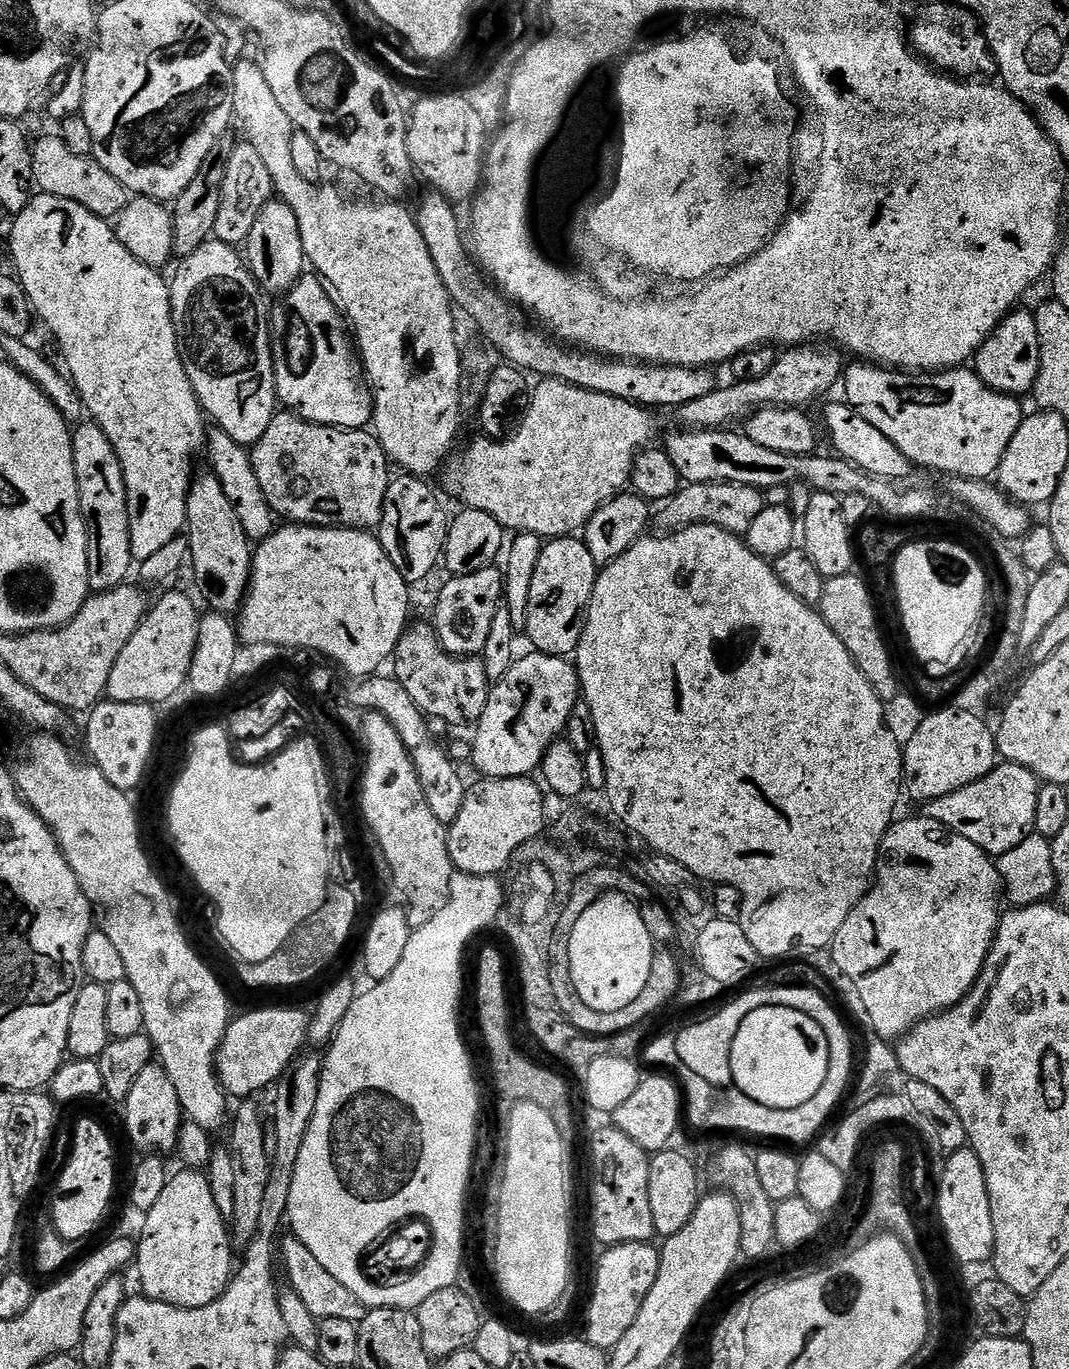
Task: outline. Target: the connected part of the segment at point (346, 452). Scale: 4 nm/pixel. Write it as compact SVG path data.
M292 410L277 411L266 434L262 434L258 445L260 457L254 460L256 478L262 489L262 496L272 503L272 508L289 521L298 524L319 524L321 526L343 526L376 530L388 504L390 461L384 453L379 438L371 431L359 428L336 428L333 424L316 424L305 420Z

